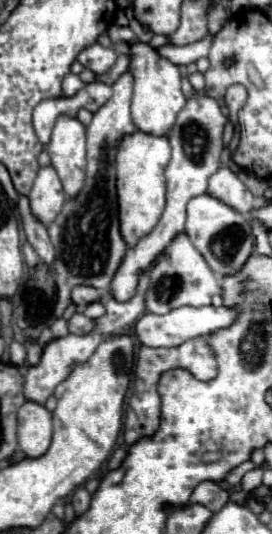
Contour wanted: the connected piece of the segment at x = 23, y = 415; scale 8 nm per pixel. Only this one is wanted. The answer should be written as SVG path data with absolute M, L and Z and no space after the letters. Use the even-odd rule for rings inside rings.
M26 401L18 411L18 447L26 457L40 457L52 441L52 413L36 403Z

